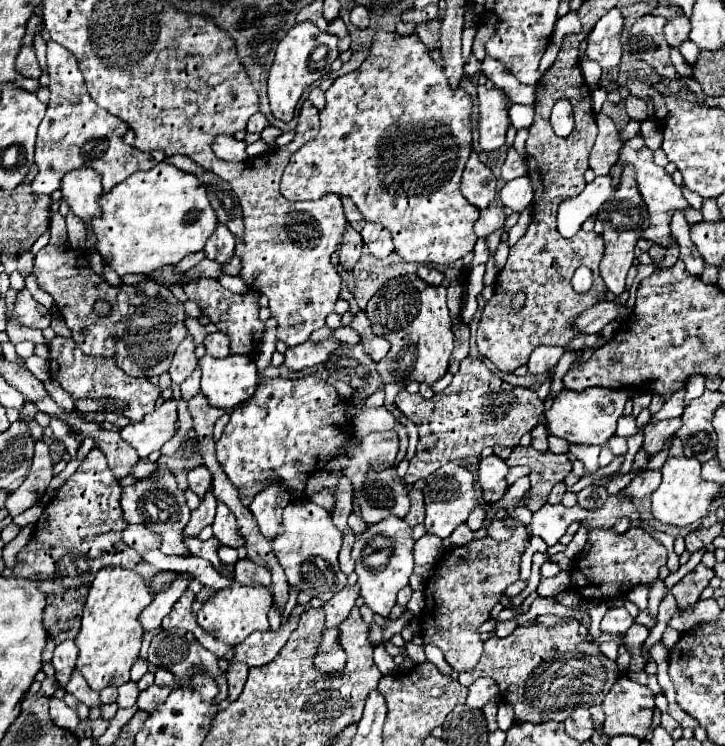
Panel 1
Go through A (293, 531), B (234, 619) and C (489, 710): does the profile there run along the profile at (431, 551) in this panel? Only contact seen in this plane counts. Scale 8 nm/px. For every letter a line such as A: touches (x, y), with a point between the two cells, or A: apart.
A: apart
B: apart
C: apart

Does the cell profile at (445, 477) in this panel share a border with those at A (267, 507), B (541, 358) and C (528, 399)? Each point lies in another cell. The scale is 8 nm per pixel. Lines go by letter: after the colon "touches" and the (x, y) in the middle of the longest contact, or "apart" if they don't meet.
A: apart
B: apart
C: touches (443, 465)

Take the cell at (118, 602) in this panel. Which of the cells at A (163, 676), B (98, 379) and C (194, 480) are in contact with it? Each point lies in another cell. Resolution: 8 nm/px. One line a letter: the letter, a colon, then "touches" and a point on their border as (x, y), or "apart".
A: apart
B: apart
C: apart

